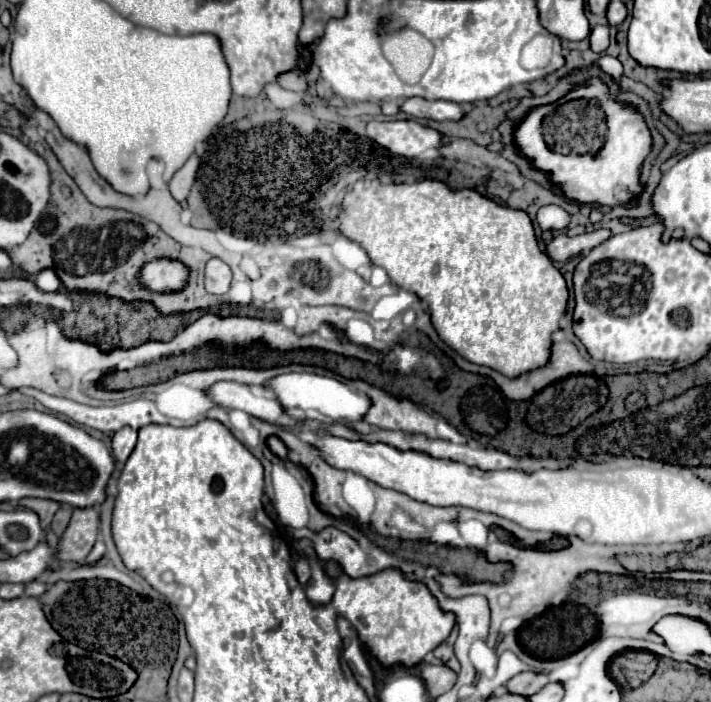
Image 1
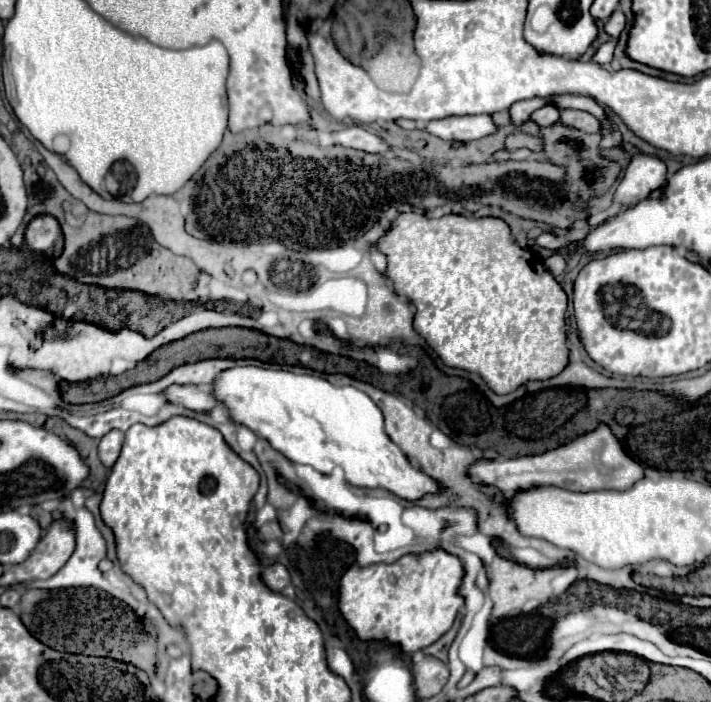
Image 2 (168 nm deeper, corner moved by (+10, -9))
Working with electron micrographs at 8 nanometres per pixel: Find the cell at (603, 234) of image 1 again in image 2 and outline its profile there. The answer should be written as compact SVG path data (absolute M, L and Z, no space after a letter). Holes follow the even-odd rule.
M553 254L553 256L549 256L549 258L545 260L545 266L551 270L553 276L559 276L559 274L563 274L563 270L565 270L565 258L563 258L561 254Z

